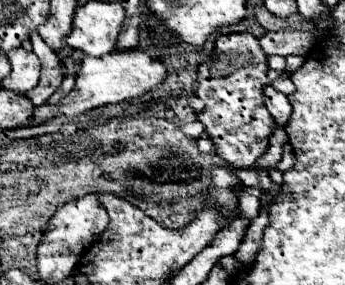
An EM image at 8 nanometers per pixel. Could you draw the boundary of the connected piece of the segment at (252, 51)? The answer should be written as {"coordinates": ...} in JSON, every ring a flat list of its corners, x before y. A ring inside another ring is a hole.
{"coordinates":[[229,34,229,36,219,36,215,42,213,54,199,66,199,88,195,94,205,102,205,112,197,114,199,122,205,126,209,132,211,140,215,142,217,154,227,160,235,170,239,168,251,168,259,156,263,156,269,148,269,138,273,130,279,128,275,118,269,114,263,102,263,88,269,86,267,80,269,64,267,64,267,54,259,46,259,40,253,34]]}

